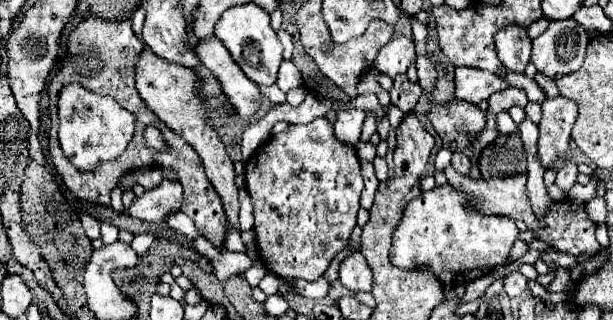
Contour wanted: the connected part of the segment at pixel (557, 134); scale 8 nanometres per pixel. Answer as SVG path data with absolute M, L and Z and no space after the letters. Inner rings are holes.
M565 96L547 98L539 122L539 158L545 168L561 164L569 150L571 128L577 120L577 104Z

